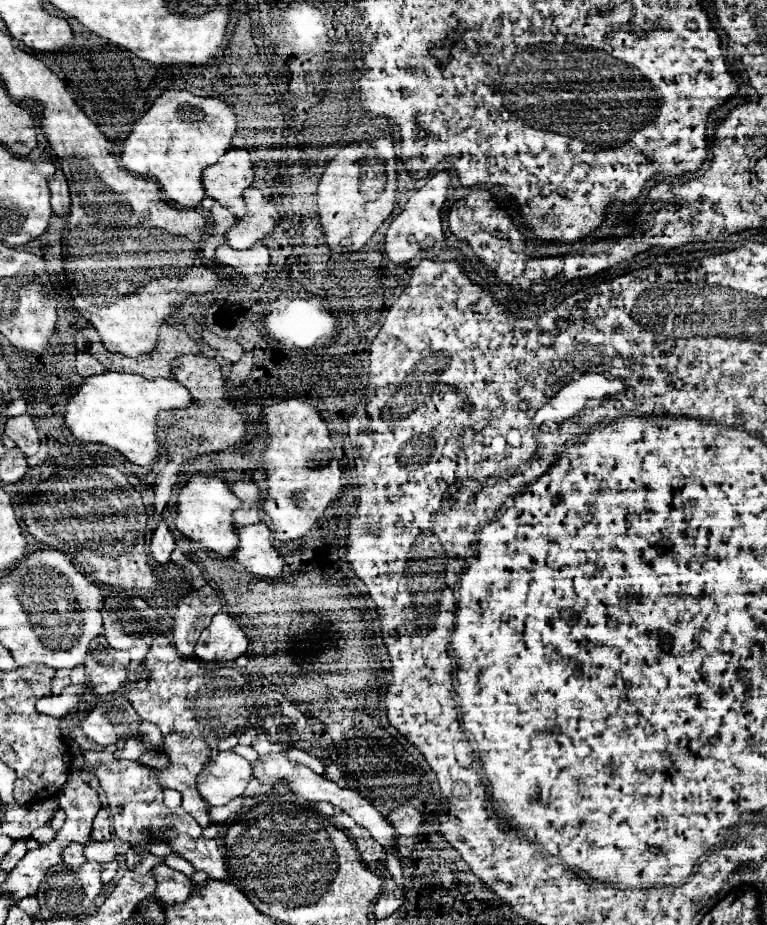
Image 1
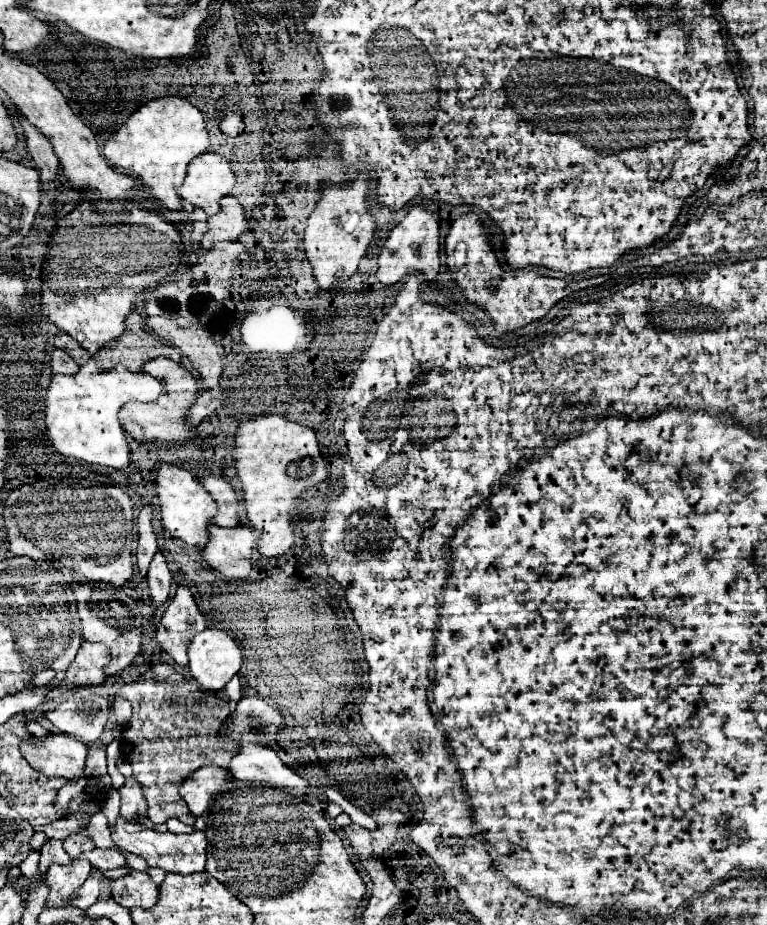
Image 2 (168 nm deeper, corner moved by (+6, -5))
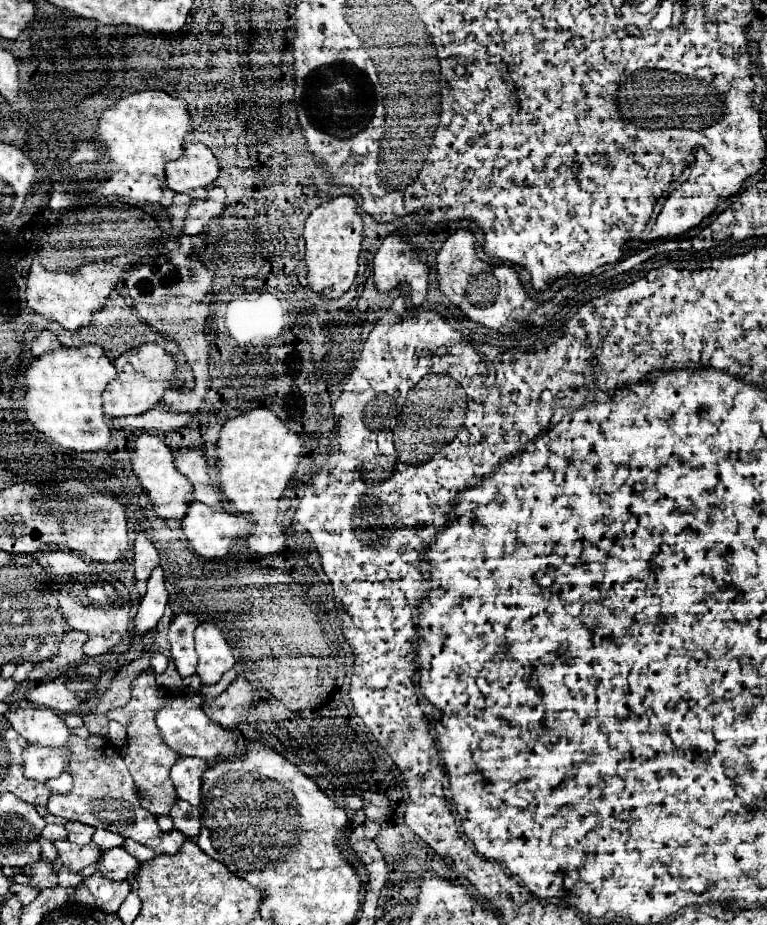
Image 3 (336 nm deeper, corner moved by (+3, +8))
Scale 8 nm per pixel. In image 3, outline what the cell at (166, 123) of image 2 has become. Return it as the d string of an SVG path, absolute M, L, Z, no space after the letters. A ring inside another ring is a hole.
M143 90L135 92L117 104L105 108L97 120L97 130L93 132L91 140L79 140L75 144L73 154L65 164L61 164L57 170L51 172L41 172L37 170L37 180L39 182L49 182L49 208L51 210L73 210L73 208L83 208L83 200L93 196L93 180L101 180L105 184L105 196L121 196L129 198L135 202L141 202L145 194L139 192L149 192L149 202L159 204L161 200L161 188L165 184L165 164L169 160L175 160L183 152L183 142L189 132L189 114L185 108L183 100L171 98L163 90Z

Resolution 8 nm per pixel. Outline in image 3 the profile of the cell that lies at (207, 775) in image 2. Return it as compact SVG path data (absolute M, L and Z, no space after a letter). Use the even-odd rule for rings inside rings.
M177 758L173 764L169 778L175 786L177 800L185 800L191 806L199 806L201 802L201 774L205 772L207 762L197 758Z

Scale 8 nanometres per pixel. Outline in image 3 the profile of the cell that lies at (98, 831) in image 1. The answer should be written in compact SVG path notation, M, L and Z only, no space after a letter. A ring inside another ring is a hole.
M67 822L65 828L67 828L67 840L77 844L89 844L95 834L95 828L89 828L87 824L81 822Z

